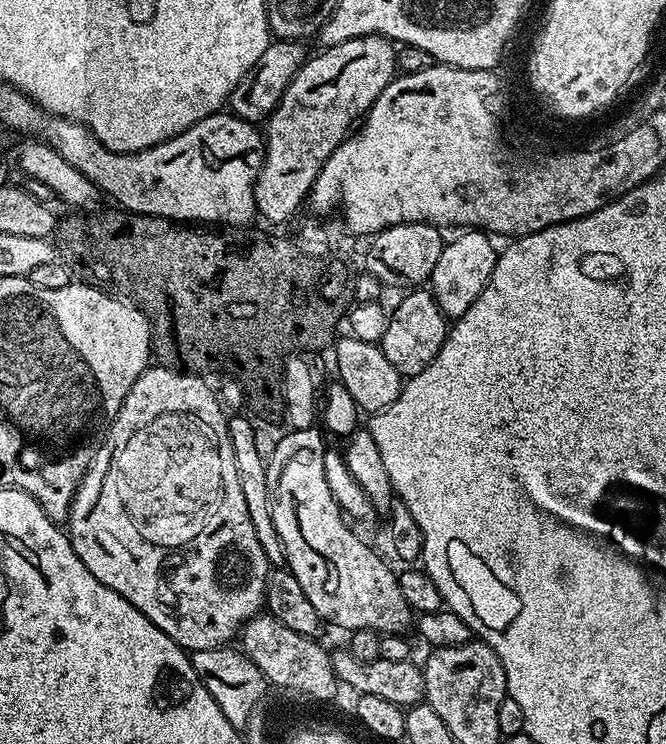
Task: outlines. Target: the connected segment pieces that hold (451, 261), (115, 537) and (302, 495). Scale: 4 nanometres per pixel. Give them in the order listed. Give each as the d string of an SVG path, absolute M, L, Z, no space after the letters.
M465 230L462 238L445 243L438 262L434 265L430 291L442 314L446 318L455 318L466 314L470 306L486 290L490 283L490 274L494 274L494 266L498 255L498 248L492 245L493 237L483 230Z
M150 366L140 375L138 382L130 386L130 394L126 394L116 419L110 425L112 453L108 456L108 469L100 480L100 493L97 494L96 501L89 506L88 512L77 511L66 528L74 546L74 554L82 558L82 566L86 566L86 570L90 570L90 574L94 574L98 582L110 586L110 590L114 590L122 598L126 598L126 602L133 604L139 612L146 614L146 618L150 618L154 626L161 628L175 644L179 644L189 653L231 645L235 641L232 639L235 636L237 639L241 635L244 625L261 615L265 607L264 595L270 571L266 550L262 550L262 542L258 542L258 534L254 534L254 522L250 522L250 510L246 510L242 482L238 482L234 446L230 446L228 416L214 388L211 388L204 378L200 374L175 372L159 366Z
M300 428L297 432L288 432L276 445L272 448L272 456L267 457L268 465L268 486L272 489L272 517L274 518L274 530L278 530L278 538L282 538L282 550L284 551L284 563L287 571L294 574L294 578L298 578L298 583L302 586L302 590L306 593L306 598L310 598L311 605L314 610L318 610L321 621L337 624L340 628L348 628L347 630L367 630L370 632L379 632L381 634L404 634L411 629L414 624L414 613L412 607L406 602L406 598L402 598L402 590L398 590L398 582L396 581L397 573L388 569L388 564L375 552L372 548L364 545L365 541L352 531L347 520L340 514L340 508L334 502L334 498L330 494L330 486L326 486L326 474L324 473L324 454L326 445L320 437L321 429L316 428Z

